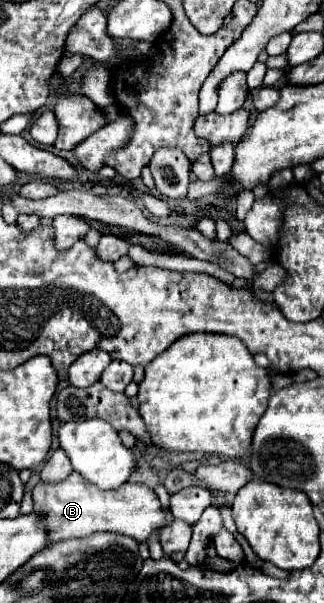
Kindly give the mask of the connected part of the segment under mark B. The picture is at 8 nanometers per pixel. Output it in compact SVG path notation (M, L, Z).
M70 474L64 482L36 482L32 486L34 512L44 516L44 530L52 542L66 538L86 538L96 532L118 532L144 542L154 530L174 522L170 510L162 508L158 496L146 484L126 482L116 490L100 490L80 474Z

